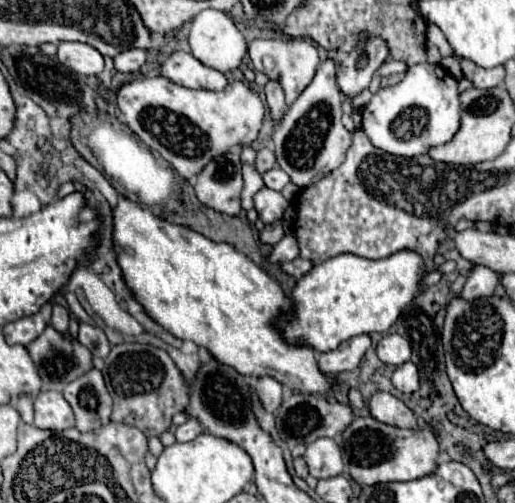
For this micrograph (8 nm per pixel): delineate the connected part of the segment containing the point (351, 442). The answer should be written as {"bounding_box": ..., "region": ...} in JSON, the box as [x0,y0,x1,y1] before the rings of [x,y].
{"bounding_box":[340,417,440,485],"region":[[[356,417],[340,437],[342,459],[350,477],[358,485],[420,479],[436,471],[440,447],[430,429],[400,429],[378,423],[374,417]]]}

